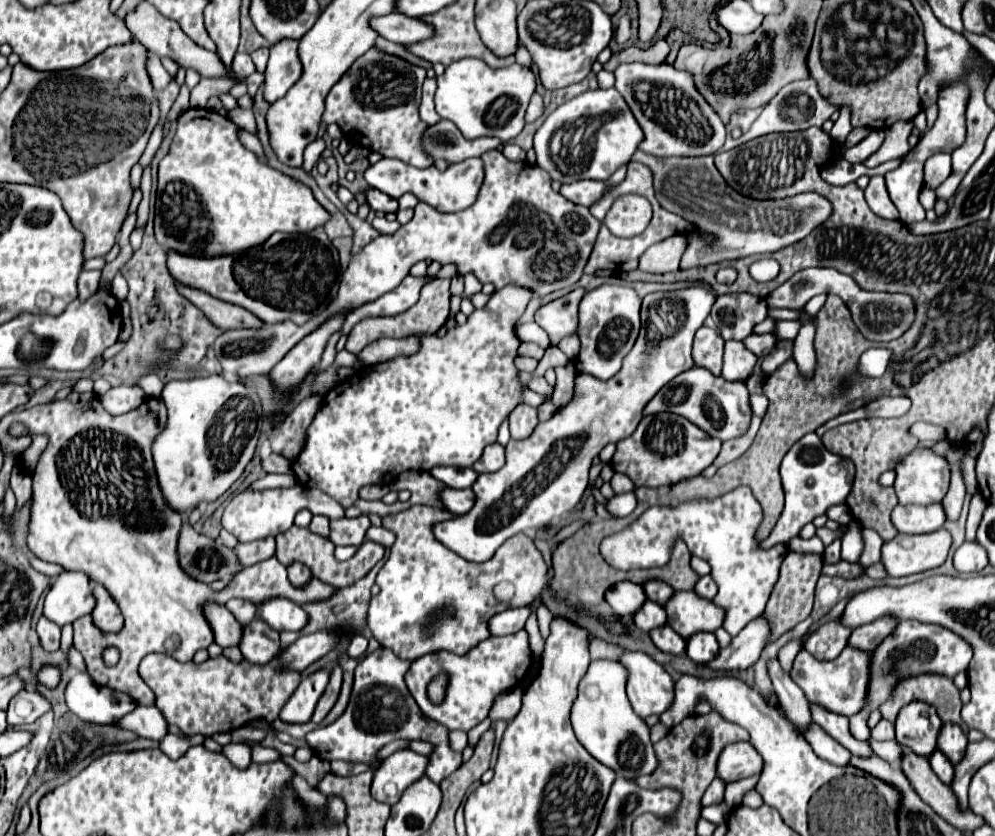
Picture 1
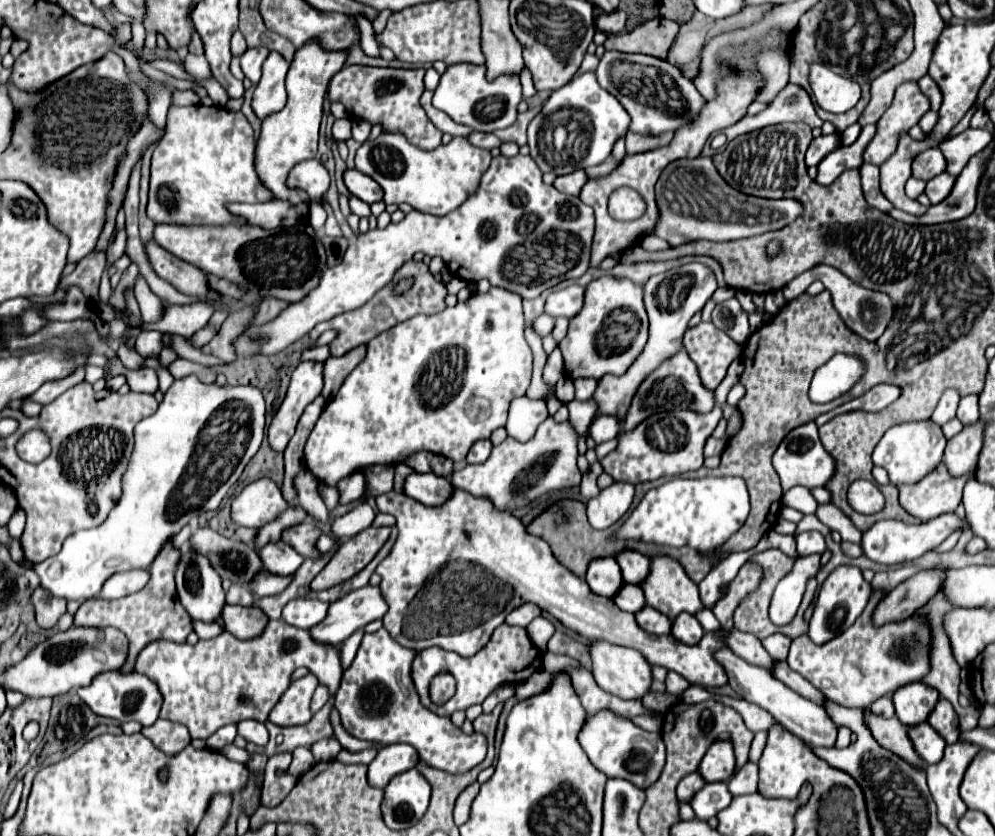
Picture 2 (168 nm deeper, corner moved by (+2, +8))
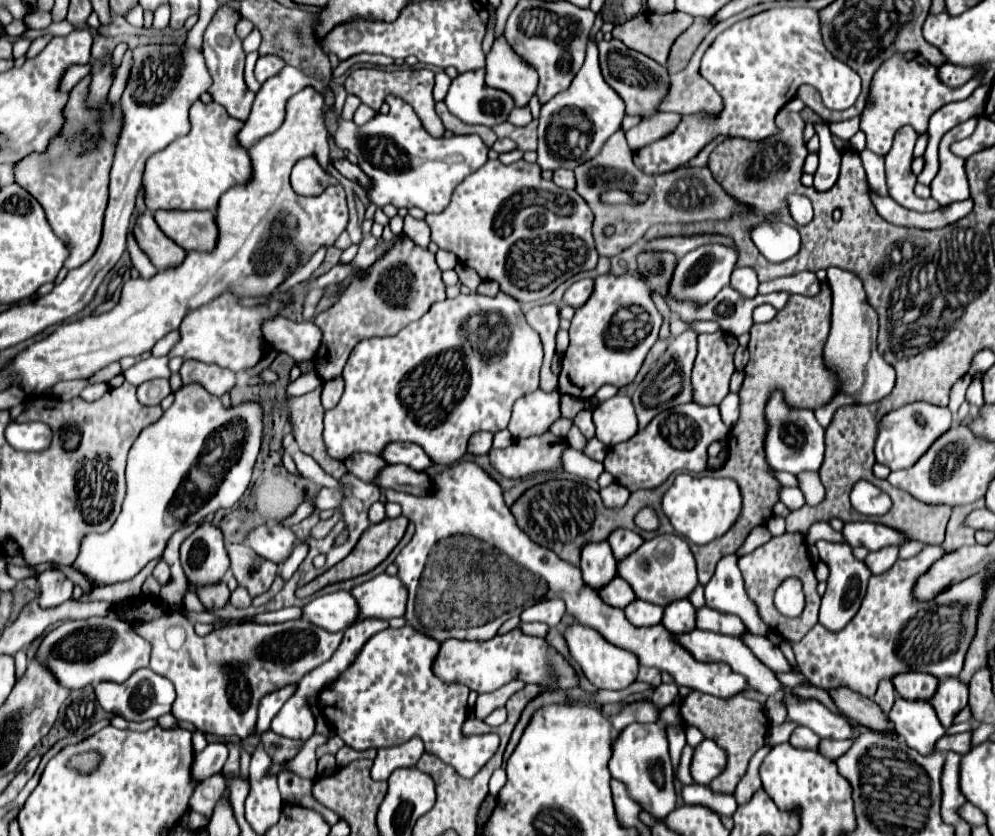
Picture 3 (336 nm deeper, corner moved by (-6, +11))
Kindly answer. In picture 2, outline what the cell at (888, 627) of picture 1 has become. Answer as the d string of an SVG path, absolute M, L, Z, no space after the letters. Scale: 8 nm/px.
M943 567L919 571L917 575L897 585L891 593L887 593L879 601L879 605L871 615L871 621L875 623L875 627L883 627L887 623L897 623L911 617L939 591L941 581L943 581Z

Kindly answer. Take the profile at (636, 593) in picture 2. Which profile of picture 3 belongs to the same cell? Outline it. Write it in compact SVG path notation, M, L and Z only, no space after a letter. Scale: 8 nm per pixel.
M619 576L615 580L611 580L611 584L605 584L603 588L599 588L597 594L605 600L605 604L617 606L617 608L625 608L631 600L635 600L631 586L625 580L621 580Z

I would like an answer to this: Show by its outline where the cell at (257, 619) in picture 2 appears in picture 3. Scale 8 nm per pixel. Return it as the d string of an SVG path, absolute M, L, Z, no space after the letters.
M187 582L187 590L195 592L199 596L199 600L203 602L205 608L221 608L229 602L229 590L225 582L219 584L207 584L207 588L195 588L195 584Z

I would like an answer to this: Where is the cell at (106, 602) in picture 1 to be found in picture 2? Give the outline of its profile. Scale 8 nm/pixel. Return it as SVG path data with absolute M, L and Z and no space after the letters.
M145 569L139 571L121 571L119 575L111 575L111 579L107 579L107 583L103 585L99 597L113 601L113 599L121 599L125 595L131 595L135 591L139 591L149 579L149 573Z

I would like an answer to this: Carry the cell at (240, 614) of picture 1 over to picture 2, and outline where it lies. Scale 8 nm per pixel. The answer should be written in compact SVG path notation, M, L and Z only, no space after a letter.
M231 585L227 591L227 603L229 605L253 605L253 593L249 587L243 585Z

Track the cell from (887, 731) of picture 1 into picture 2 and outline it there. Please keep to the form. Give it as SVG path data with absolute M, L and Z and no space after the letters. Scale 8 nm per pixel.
M885 695L881 699L877 699L871 707L871 711L875 711L875 715L883 715L885 719L893 717L895 715L895 709L893 709L893 701L891 701L891 695Z

